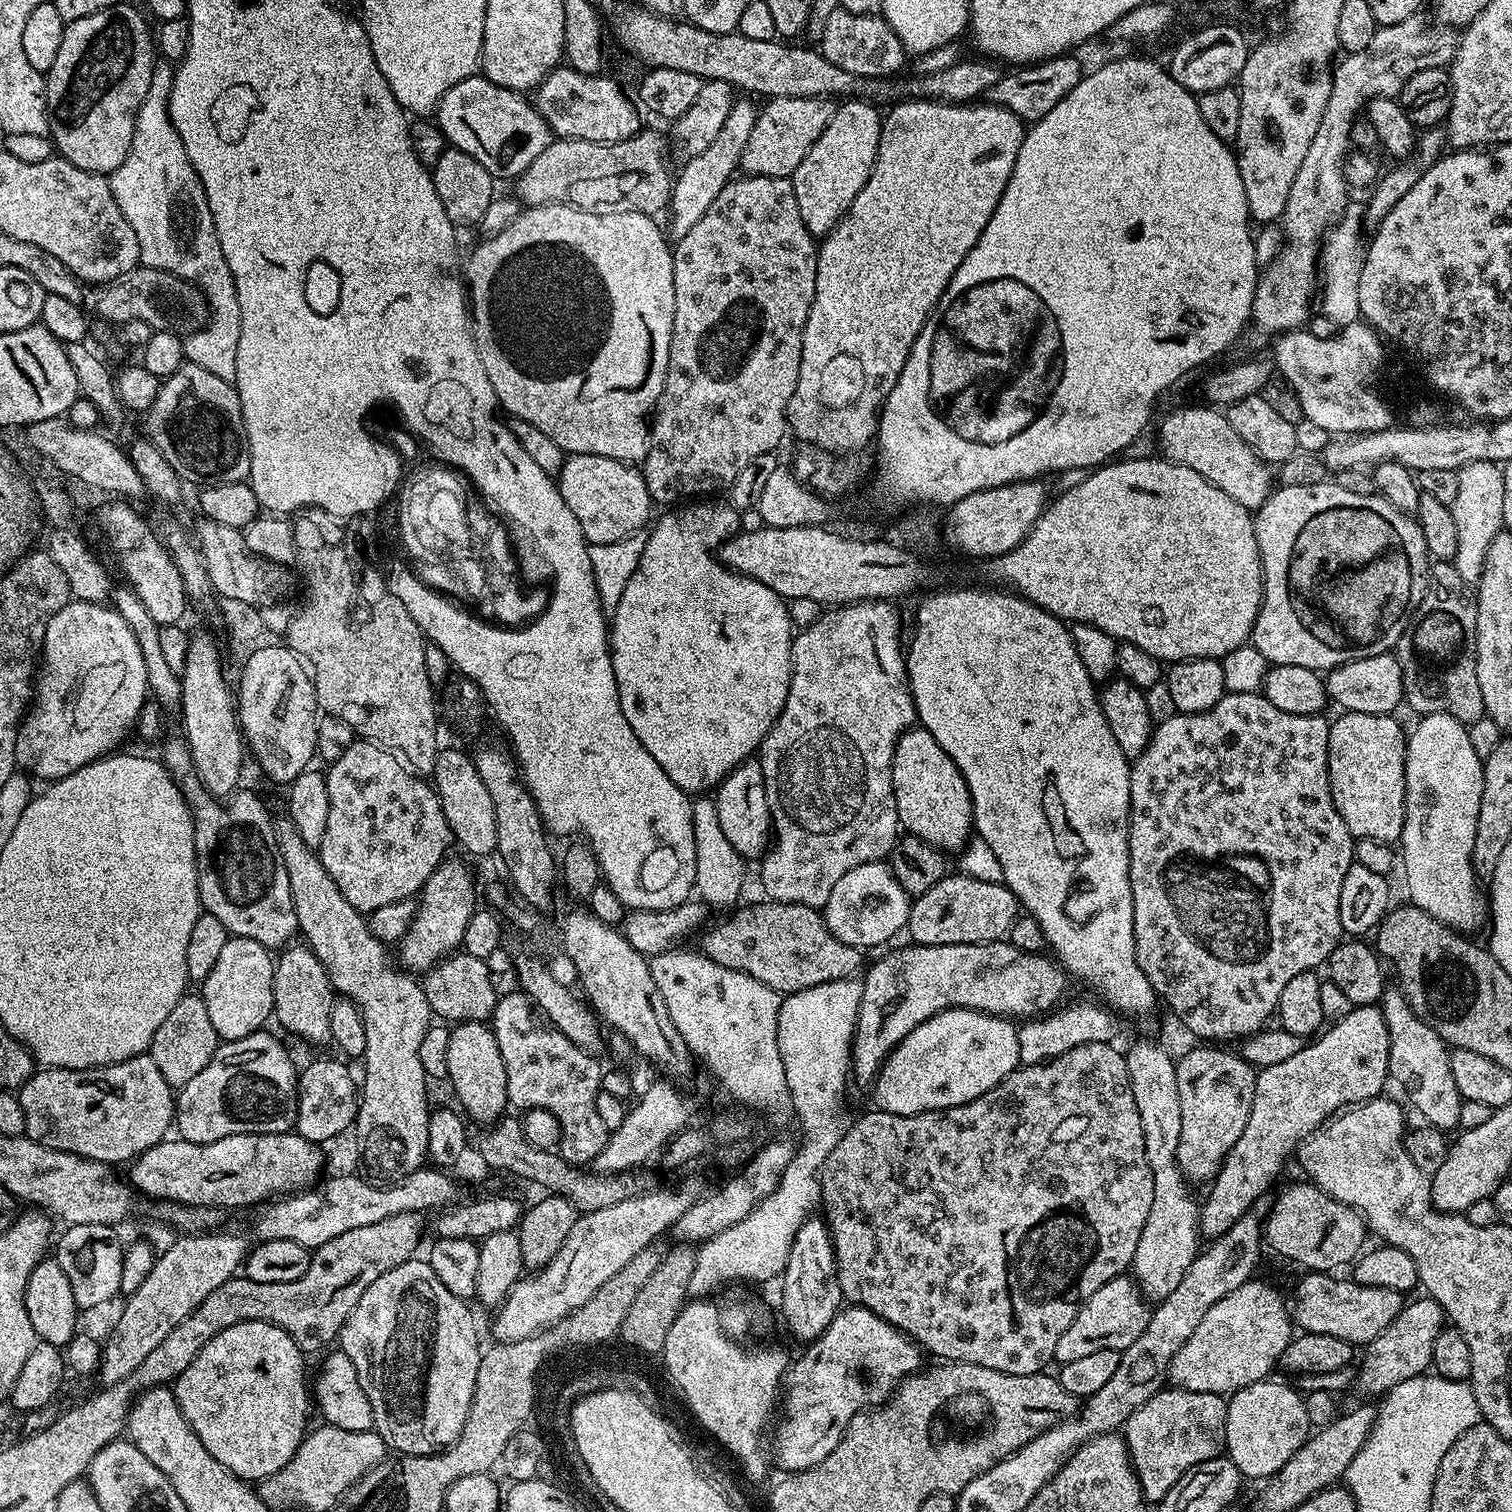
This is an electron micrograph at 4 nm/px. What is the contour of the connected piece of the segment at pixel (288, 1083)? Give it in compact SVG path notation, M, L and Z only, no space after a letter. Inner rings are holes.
M261 1030L250 1034L246 1038L238 1038L221 1043L216 1049L214 1058L210 1058L210 1062L206 1066L206 1070L202 1070L202 1074L198 1074L194 1078L190 1078L190 1082L186 1082L184 1087L179 1089L178 1099L176 1100L176 1114L174 1117L174 1128L179 1139L189 1140L190 1142L198 1142L205 1144L206 1142L218 1142L218 1138L230 1138L234 1134L250 1134L251 1132L290 1132L296 1127L296 1102L298 1099L298 1068L292 1065L292 1056L284 1049L284 1044L276 1036L271 1036L268 1030Z

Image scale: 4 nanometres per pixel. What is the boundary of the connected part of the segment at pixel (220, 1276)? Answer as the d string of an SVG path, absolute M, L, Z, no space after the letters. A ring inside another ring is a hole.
M213 1230L199 1234L184 1234L170 1246L170 1250L159 1253L153 1269L142 1282L142 1286L124 1301L122 1318L113 1332L102 1341L98 1380L107 1386L126 1379L166 1339L166 1334L185 1320L206 1297L214 1294L222 1282L232 1279L241 1271L247 1257L246 1240L236 1232Z

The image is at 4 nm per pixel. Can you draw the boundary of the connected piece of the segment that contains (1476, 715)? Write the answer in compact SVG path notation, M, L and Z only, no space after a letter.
M1447 560L1435 561L1428 569L1428 585L1416 613L1408 621L1406 630L1398 638L1394 655L1402 666L1404 700L1416 714L1437 712L1450 714L1465 726L1472 726L1475 720L1484 720L1486 713L1482 702L1482 686L1478 686L1476 669L1476 593L1473 585L1467 584L1458 574L1455 563Z

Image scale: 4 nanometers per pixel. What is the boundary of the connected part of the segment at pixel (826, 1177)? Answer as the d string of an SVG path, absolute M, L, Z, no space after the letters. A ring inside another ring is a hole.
M1090 1042L1086 1046L1074 1046L1074 1050L1066 1050L1066 1054L1056 1056L1052 1060L1046 1060L1043 1064L1025 1064L1014 1069L998 1086L986 1090L978 1098L966 1102L962 1106L944 1108L940 1112L919 1112L913 1116L899 1116L879 1110L871 1110L865 1116L860 1116L852 1125L843 1129L838 1146L830 1150L830 1158L820 1168L820 1199L822 1201L823 1219L828 1225L832 1237L834 1254L836 1255L836 1277L840 1283L840 1289L845 1301L849 1305L869 1308L878 1318L882 1318L891 1326L903 1332L909 1340L915 1342L925 1353L933 1352L940 1356L944 1362L959 1362L961 1364L977 1364L986 1366L990 1370L998 1370L1002 1374L1014 1374L1015 1376L1029 1376L1035 1372L1044 1372L1047 1364L1053 1363L1058 1346L1058 1338L1066 1331L1066 1326L1074 1322L1080 1305L1094 1290L1102 1290L1106 1282L1110 1282L1115 1276L1125 1275L1132 1267L1134 1250L1138 1250L1138 1238L1142 1238L1142 1226L1146 1226L1146 1218L1150 1214L1150 1206L1154 1203L1154 1174L1150 1170L1150 1162L1146 1162L1146 1142L1142 1134L1142 1118L1138 1118L1138 1105L1134 1103L1134 1090L1130 1090L1130 1074L1128 1062L1123 1051L1120 1052L1111 1043L1099 1044Z

